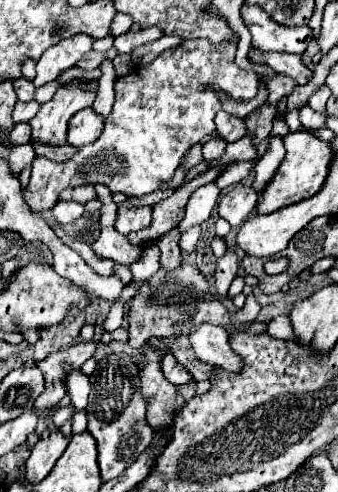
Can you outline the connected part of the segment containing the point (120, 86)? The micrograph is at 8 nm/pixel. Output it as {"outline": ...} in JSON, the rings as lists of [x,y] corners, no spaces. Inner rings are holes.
{"outline":[[[237,35],[221,43],[211,43],[209,39],[185,39],[179,47],[163,51],[153,63],[145,67],[133,67],[127,77],[117,79],[115,81],[115,105],[113,105],[111,115],[105,119],[105,129],[97,141],[77,147],[77,153],[65,163],[55,163],[47,157],[35,157],[33,167],[31,167],[29,185],[21,189],[21,195],[27,207],[33,213],[45,213],[59,201],[59,195],[65,189],[79,187],[85,183],[91,183],[91,185],[103,183],[113,193],[125,193],[129,197],[141,197],[141,195],[147,195],[159,189],[163,181],[169,181],[173,177],[175,169],[181,163],[183,153],[191,149],[195,143],[199,143],[205,135],[211,135],[215,131],[213,119],[215,119],[215,113],[221,109],[221,103],[213,87],[223,89],[237,101],[249,101],[257,95],[259,75],[253,71],[239,69],[233,63],[237,43],[239,43]]]}

